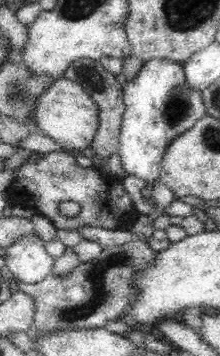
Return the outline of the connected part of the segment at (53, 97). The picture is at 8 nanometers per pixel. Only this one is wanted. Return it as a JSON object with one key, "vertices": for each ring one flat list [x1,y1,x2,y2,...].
{"vertices":[[56,79,35,99,33,109,29,111,31,123,36,132,55,139,58,147,75,154,79,149,89,147,95,127,97,127,97,106,93,98,83,88,70,79]]}

